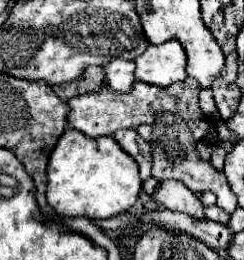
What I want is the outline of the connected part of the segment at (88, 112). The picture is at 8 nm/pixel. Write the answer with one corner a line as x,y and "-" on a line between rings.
185,79
181,83
173,83
169,87
157,87
157,85
149,85
143,81
133,83
129,93
117,93
109,87
103,87
101,91
91,91
85,95
77,95
75,99
67,101
69,105
69,115
67,115
67,125
85,133
87,137
99,137
99,135
113,135
117,129
131,129
137,127
141,123
155,123
157,117
161,117
163,113
175,113
181,115
187,125
193,131
193,137
197,141
205,139
211,131
211,123
207,121
207,117
203,115
203,111
199,109
199,87
195,79

